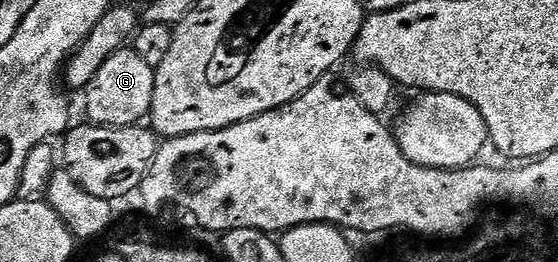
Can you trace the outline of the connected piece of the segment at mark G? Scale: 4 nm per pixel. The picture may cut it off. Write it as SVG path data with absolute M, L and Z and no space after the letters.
M132 49L111 53L111 57L103 61L103 69L95 73L83 91L88 122L98 127L132 127L140 124L148 116L153 104L156 76L155 68L147 65L147 61L143 61L143 57L139 57L139 53Z

